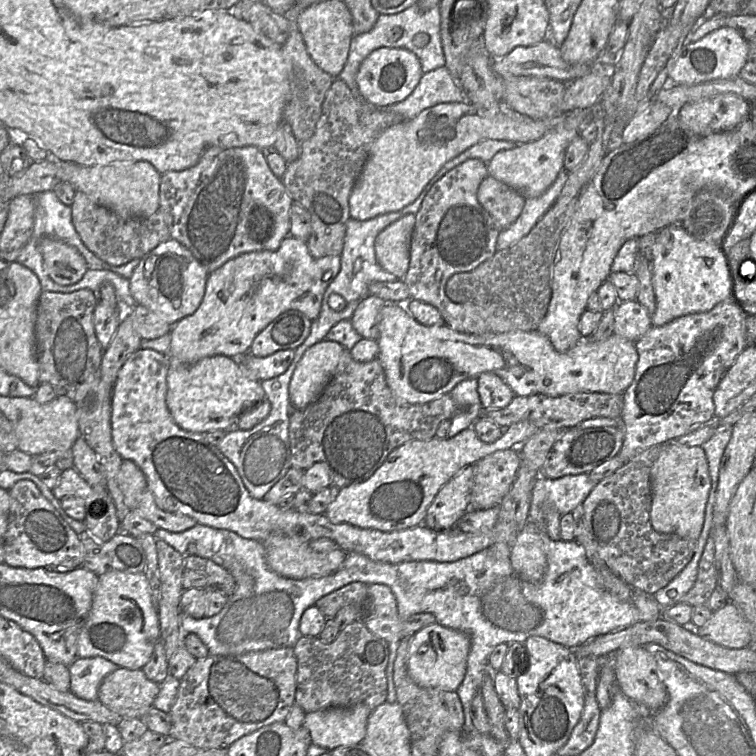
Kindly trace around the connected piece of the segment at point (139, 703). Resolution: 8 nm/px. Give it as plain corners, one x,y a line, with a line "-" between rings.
119,667
107,675
98,689
98,699
124,718
141,718
152,706
160,684
149,680
142,669

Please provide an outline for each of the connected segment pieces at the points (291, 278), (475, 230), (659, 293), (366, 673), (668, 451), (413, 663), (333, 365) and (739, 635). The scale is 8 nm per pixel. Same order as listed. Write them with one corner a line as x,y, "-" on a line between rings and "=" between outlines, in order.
292,237
284,238
276,251
258,251
241,254
228,260
221,267
209,273
205,294
198,309
177,323
171,330
171,342
166,354
171,364
193,364
205,357
223,355
240,359
249,352
259,332
274,319
288,310
297,310
311,321
320,313
323,295
328,285
338,275
340,256
314,258
305,241
=
473,158
454,167
432,185
416,213
409,267
403,278
411,299
436,307
451,329
475,335
490,332
476,305
453,302
447,297
445,287
455,273
459,273
459,278
475,277
470,271
497,252
500,230
477,199
478,187
487,176
487,163
=
672,224
657,232
651,254
652,285
656,309
651,315
653,326
695,313
707,312
732,298
732,275
719,243
697,240
680,224
=
361,619
347,625
331,643
300,636
293,650
297,659
295,704
305,713
358,704
374,710
386,702
389,643
369,631
=
676,441
665,443
650,471
652,503
650,522
662,534
676,534
696,541
701,533
711,489
706,454
701,446
689,447
=
438,623
429,624
410,637
407,671
419,686
457,691
466,673
470,650
468,634
445,627
=
323,339
305,351
289,384
291,412
318,400
332,379
344,350
338,342
=
731,601
714,611
704,626
694,630
704,639
730,649
748,647
752,639
749,623

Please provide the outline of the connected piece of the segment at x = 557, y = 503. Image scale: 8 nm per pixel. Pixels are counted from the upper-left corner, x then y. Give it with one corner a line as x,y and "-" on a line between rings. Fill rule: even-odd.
588,473
565,475
556,479
539,475
532,489
529,520
538,520
542,524
543,505
554,506
560,514
579,510
595,485

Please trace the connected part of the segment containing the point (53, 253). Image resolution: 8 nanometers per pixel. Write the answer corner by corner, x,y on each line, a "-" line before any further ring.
52,236
41,239
40,251
46,272
59,285
69,286
79,282
89,269
77,248

